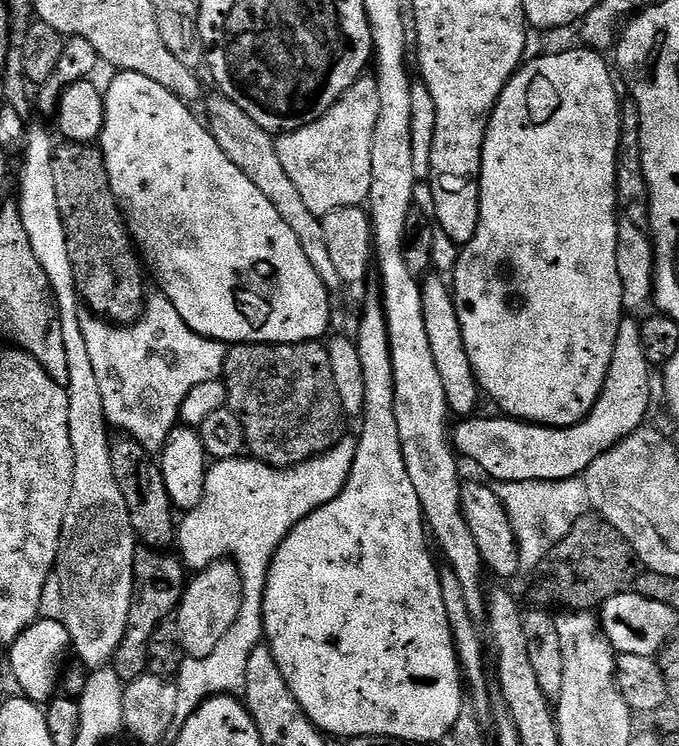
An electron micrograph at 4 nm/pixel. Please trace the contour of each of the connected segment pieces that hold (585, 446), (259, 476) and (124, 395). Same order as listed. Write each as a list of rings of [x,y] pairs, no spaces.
[[[625,316],[620,320],[618,336],[615,339],[614,351],[610,358],[610,369],[607,370],[606,382],[603,383],[600,396],[590,414],[578,424],[566,428],[552,428],[548,425],[530,424],[515,417],[497,416],[498,418],[465,417],[451,431],[452,445],[459,457],[472,460],[484,470],[495,483],[510,481],[560,481],[577,479],[588,471],[606,450],[610,450],[620,441],[645,425],[645,420],[652,402],[652,366],[642,350],[641,323],[634,316]]]
[[[345,438],[339,444],[334,445],[329,452],[322,452],[312,460],[307,460],[301,464],[295,464],[293,468],[272,468],[269,464],[261,464],[255,458],[237,458],[235,460],[218,460],[209,467],[206,474],[206,482],[204,483],[204,497],[198,507],[193,508],[187,513],[188,520],[188,560],[186,556],[186,564],[189,569],[199,570],[201,568],[210,567],[213,562],[225,558],[231,558],[236,567],[240,570],[240,581],[242,582],[242,606],[238,610],[238,618],[234,622],[234,626],[230,626],[230,630],[226,634],[226,638],[222,638],[222,642],[218,642],[217,648],[212,651],[206,658],[185,659],[183,666],[180,668],[180,675],[175,677],[174,683],[178,690],[178,714],[176,715],[176,724],[182,725],[193,716],[194,713],[206,703],[211,696],[230,696],[233,694],[243,693],[246,686],[246,666],[250,662],[250,654],[254,654],[254,650],[264,640],[264,591],[266,590],[266,582],[268,581],[268,566],[270,563],[270,554],[276,551],[279,544],[291,534],[292,528],[298,526],[298,522],[302,522],[314,510],[318,510],[322,506],[326,506],[326,502],[330,502],[334,498],[340,496],[340,492],[346,486],[348,475],[352,469],[352,463],[356,457],[356,440]]]
[[[156,290],[145,299],[144,310],[140,314],[140,318],[133,322],[133,324],[125,324],[117,326],[108,323],[106,320],[101,320],[92,315],[91,312],[84,310],[80,314],[80,325],[82,326],[82,334],[86,337],[86,351],[90,353],[90,362],[94,365],[94,375],[98,377],[98,387],[102,394],[102,406],[106,410],[106,418],[109,425],[113,429],[121,428],[125,437],[138,441],[150,453],[156,454],[163,449],[164,443],[168,441],[168,435],[172,429],[177,427],[176,420],[181,416],[183,423],[187,427],[199,429],[202,422],[206,422],[206,418],[210,418],[210,414],[215,414],[217,410],[222,410],[228,402],[228,395],[226,394],[226,386],[224,385],[224,363],[228,357],[228,348],[222,340],[211,340],[202,334],[198,334],[194,330],[190,330],[190,326],[186,326],[186,322],[182,322],[182,314],[178,314],[178,310],[174,310],[174,306],[170,302],[170,298],[166,298],[164,293]]]

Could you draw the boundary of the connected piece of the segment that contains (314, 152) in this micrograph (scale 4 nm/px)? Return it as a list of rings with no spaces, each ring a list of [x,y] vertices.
[[[371,75],[356,80],[314,122],[275,137],[278,158],[286,178],[294,182],[306,210],[323,218],[330,210],[359,208],[370,194],[370,154],[374,147],[374,126],[378,123],[378,86]]]

